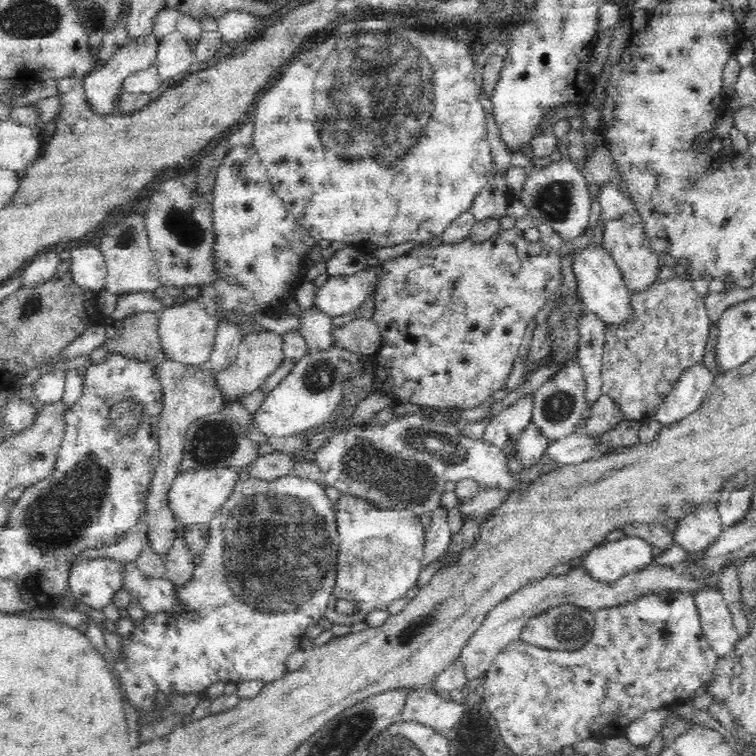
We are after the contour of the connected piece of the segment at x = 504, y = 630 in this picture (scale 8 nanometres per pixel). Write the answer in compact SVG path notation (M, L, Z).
M650 563L646 568L629 572L615 582L604 582L592 577L584 566L572 568L568 574L546 576L534 583L524 586L509 596L488 614L486 622L470 637L468 644L462 649L459 659L465 664L468 680L483 676L494 662L498 653L511 642L521 638L527 622L538 616L543 610L561 604L573 604L595 613L598 609L608 608L635 601L648 594L661 594L664 591L684 591L694 596L704 590L704 582L690 574L678 574L671 566L654 566Z

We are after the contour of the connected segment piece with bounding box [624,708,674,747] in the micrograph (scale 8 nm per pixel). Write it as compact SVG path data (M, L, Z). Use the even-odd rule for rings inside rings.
M674 708L654 709L636 718L624 732L624 736L636 747L646 747L663 731L664 718L673 714Z

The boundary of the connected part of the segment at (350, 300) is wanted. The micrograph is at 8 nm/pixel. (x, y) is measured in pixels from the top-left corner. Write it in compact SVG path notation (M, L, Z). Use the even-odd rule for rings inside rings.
M364 269L344 278L328 276L325 284L313 291L314 307L331 317L355 312L376 291L380 270Z

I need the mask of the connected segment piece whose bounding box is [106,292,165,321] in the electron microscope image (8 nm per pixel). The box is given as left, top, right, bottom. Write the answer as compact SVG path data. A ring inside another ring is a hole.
M124 292L117 295L114 311L106 318L107 321L121 321L130 312L155 312L160 314L164 304L154 296L153 292Z

